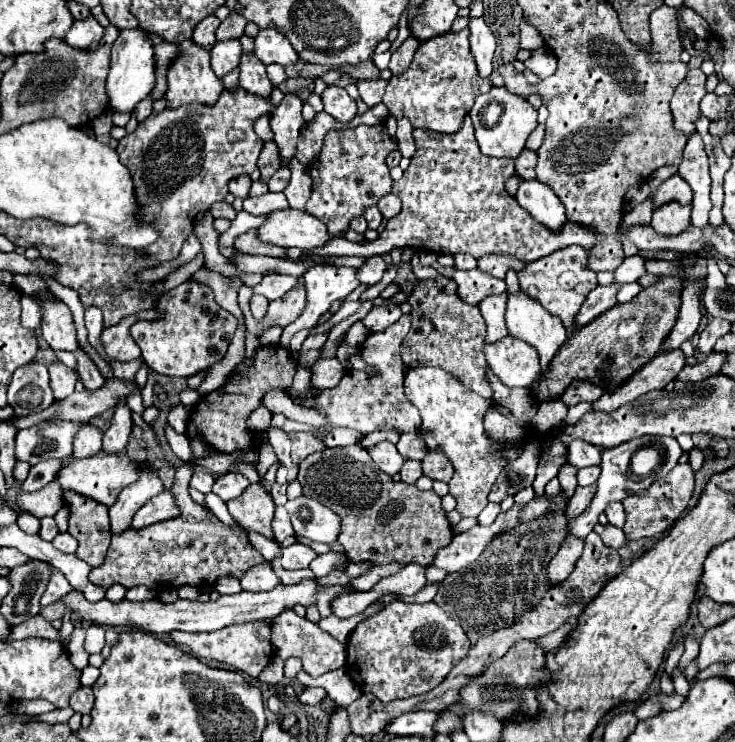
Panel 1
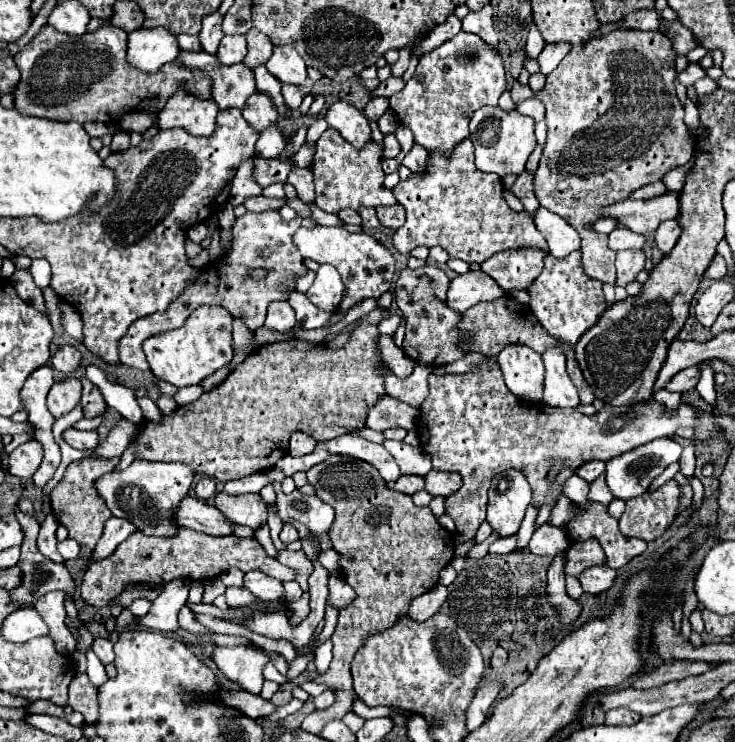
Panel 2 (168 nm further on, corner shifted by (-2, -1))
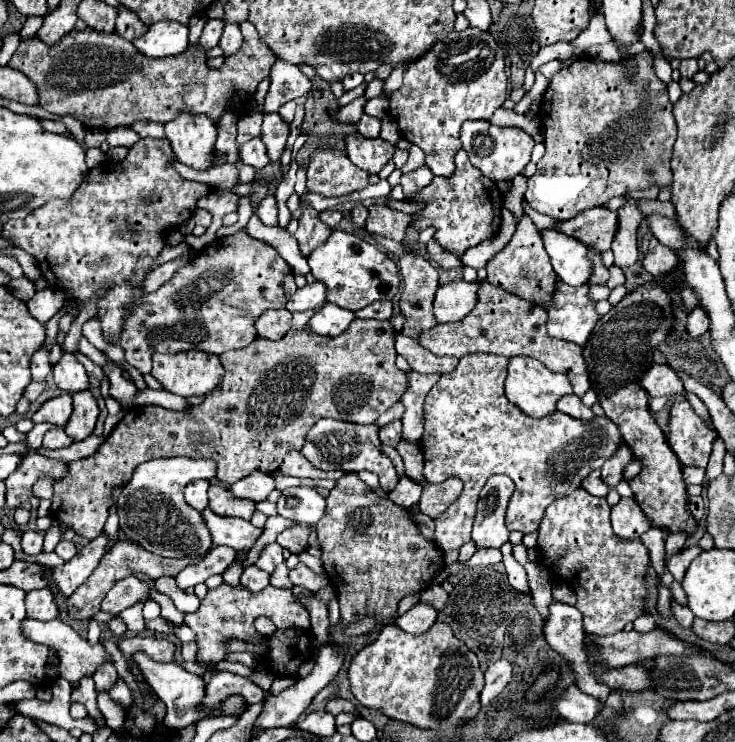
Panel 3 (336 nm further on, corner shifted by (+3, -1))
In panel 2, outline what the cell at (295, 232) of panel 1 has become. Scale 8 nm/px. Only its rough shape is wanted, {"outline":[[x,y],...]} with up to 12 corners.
{"outline":[[301,227],[303,259],[333,265],[341,308],[391,289],[395,259],[365,231]]}

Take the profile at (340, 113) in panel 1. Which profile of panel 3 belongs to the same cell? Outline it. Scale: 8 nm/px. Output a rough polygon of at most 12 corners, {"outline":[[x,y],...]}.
{"outline":[[346,135],[350,161],[368,173],[380,173],[394,147],[380,137]]}

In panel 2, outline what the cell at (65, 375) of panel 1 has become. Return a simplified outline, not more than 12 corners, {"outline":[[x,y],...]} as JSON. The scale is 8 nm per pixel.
{"outline":[[81,381],[55,383],[47,395],[49,413],[59,419],[81,401]]}

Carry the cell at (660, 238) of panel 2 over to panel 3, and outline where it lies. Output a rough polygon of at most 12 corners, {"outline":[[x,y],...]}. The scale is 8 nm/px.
{"outline":[[652,237],[642,265],[652,277],[676,267],[676,253]]}

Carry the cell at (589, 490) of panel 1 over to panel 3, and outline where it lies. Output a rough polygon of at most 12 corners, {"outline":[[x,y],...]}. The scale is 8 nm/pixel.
{"outline":[[624,443],[604,465],[602,481],[616,489],[632,451]]}

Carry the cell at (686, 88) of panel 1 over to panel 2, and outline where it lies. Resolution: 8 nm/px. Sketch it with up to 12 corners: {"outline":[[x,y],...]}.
{"outline":[[689,63],[679,75],[685,87],[705,77],[699,63]]}

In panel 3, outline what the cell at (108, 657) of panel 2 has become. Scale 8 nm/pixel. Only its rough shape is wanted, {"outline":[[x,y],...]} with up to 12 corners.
{"outline":[[104,661],[92,675],[98,691],[118,679],[114,663]]}

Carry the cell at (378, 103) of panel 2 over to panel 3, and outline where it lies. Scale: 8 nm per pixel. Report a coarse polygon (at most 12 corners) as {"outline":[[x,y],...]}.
{"outline":[[364,113],[358,131],[364,137],[378,137],[380,119]]}

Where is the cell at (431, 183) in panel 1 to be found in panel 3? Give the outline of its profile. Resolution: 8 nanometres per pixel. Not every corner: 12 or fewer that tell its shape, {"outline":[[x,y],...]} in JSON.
{"outline":[[464,149],[410,203],[410,227],[462,257],[500,231],[500,189]]}

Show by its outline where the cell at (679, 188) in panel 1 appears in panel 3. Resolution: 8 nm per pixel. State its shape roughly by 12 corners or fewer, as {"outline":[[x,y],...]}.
{"outline":[[586,209],[558,225],[596,251],[610,249],[618,213]]}

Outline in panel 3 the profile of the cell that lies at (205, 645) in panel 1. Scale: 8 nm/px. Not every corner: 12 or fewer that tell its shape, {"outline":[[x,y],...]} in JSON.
{"outline":[[218,671],[202,707],[216,711],[228,695],[252,705],[264,691],[246,677]]}

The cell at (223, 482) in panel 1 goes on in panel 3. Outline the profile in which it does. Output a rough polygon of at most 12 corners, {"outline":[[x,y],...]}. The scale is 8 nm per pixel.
{"outline":[[250,473],[230,485],[240,499],[264,501],[276,489],[274,473]]}

